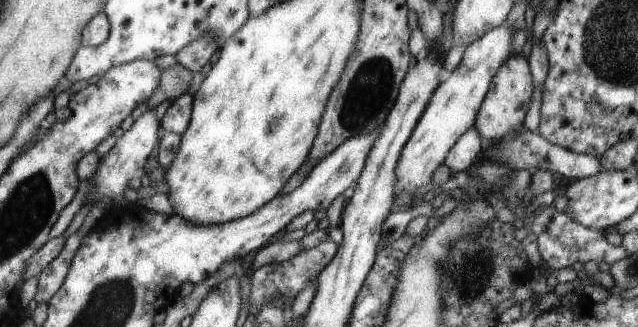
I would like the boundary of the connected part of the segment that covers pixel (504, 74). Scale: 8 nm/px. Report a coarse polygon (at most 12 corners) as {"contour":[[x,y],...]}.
{"contour":[[507,57],[474,122],[483,143],[523,128],[534,83]]}

